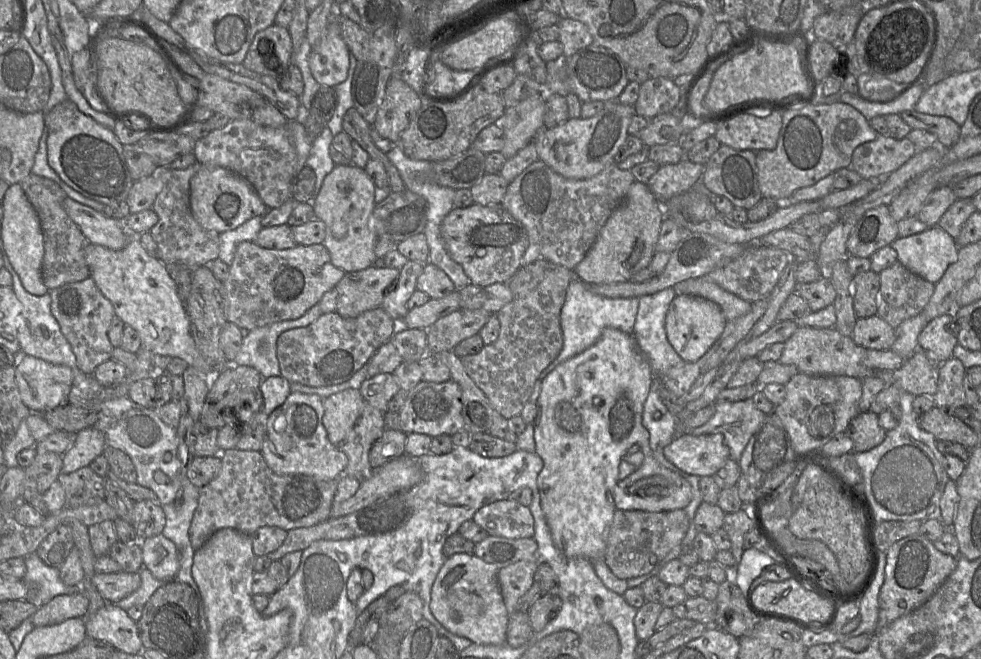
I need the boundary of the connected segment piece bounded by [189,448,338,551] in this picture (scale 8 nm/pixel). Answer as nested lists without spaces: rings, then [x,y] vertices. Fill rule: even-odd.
[[[236,448],[220,453],[221,471],[210,483],[199,490],[198,506],[194,512],[189,536],[194,551],[201,548],[216,531],[231,528],[247,535],[264,526],[279,527],[287,532],[296,528],[311,527],[329,519],[338,479],[322,480],[308,475],[278,475],[265,462],[260,451],[243,451]]]

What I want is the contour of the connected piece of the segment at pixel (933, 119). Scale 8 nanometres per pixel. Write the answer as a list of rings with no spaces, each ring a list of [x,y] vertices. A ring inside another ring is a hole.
[[[916,110],[904,111],[900,116],[912,129],[927,130],[935,134],[938,146],[943,149],[951,148],[961,134],[960,125],[949,117],[924,114]]]

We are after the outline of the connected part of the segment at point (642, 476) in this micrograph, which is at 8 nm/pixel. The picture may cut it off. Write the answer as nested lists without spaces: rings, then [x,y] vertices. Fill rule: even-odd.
[[[642,451],[645,455],[644,461],[642,465],[634,471],[632,474],[627,476],[626,478],[619,480],[618,483],[616,484],[614,491],[613,491],[613,498],[614,498],[614,504],[616,509],[619,510],[627,510],[627,511],[645,511],[645,512],[662,512],[662,511],[672,511],[676,509],[684,509],[692,500],[692,489],[690,483],[681,477],[679,474],[669,470],[668,468],[664,467],[661,465],[653,456],[653,451],[652,453],[646,454],[644,451]]]

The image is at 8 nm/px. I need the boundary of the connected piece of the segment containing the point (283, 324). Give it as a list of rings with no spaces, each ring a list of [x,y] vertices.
[[[318,302],[300,318],[276,322],[251,331],[244,329],[249,334],[243,339],[233,365],[255,368],[263,379],[280,376],[277,358],[278,337],[285,331],[310,325],[321,315]]]

